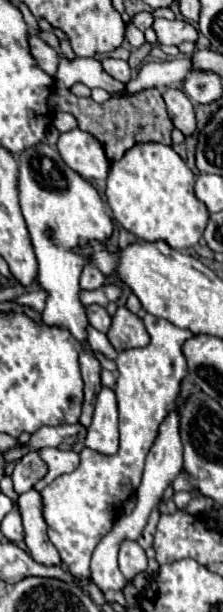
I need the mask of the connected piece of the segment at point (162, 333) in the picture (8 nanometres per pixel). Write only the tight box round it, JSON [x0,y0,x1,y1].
[40,316,192,578]

